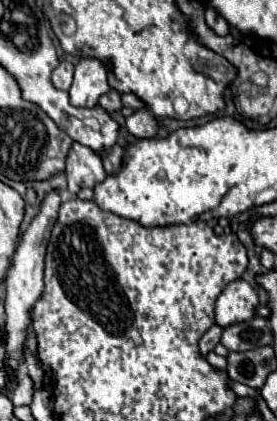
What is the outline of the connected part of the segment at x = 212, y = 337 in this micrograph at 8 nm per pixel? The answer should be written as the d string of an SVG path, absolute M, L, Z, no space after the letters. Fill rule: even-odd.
M214 324L214 326L200 338L200 342L198 342L198 350L200 350L202 356L206 356L208 352L214 350L214 346L220 342L220 332L222 332L222 328Z

